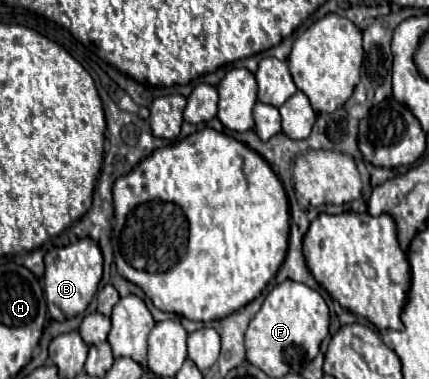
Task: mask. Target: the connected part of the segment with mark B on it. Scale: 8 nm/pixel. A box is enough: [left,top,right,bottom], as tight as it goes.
[44,239,102,321]

